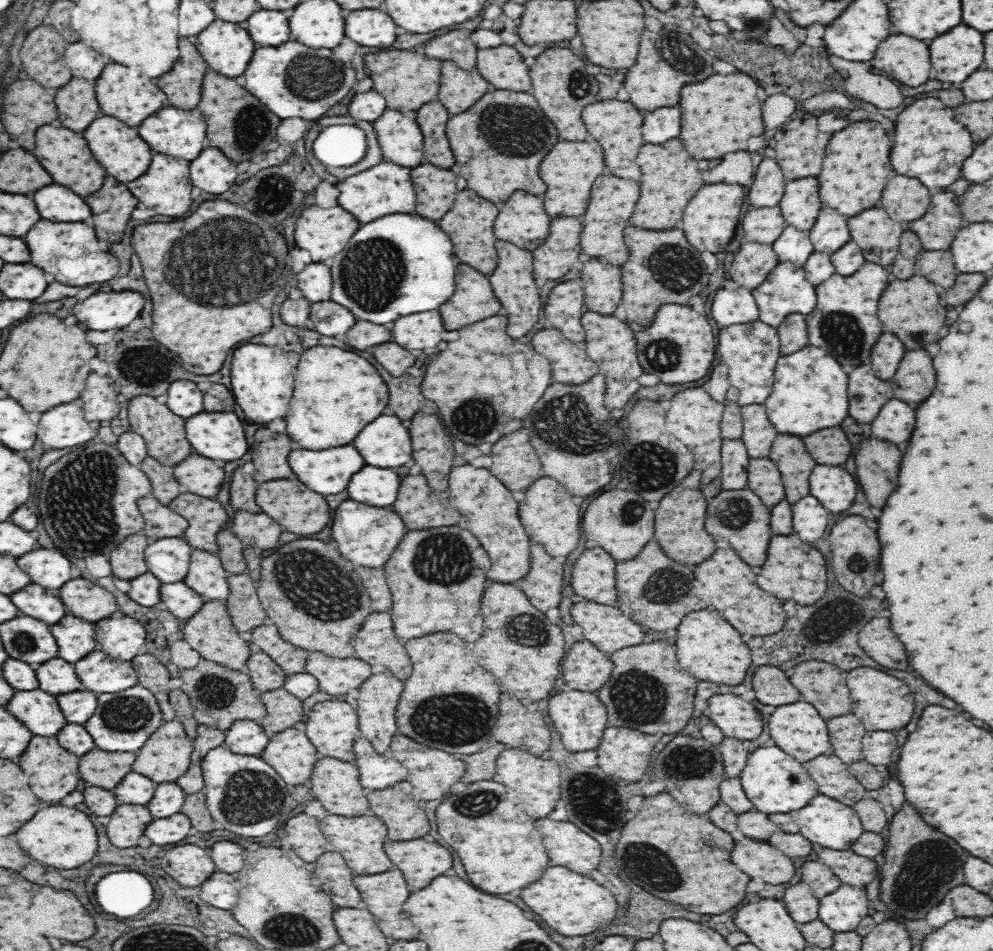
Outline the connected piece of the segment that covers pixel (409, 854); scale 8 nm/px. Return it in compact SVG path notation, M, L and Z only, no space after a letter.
M406 840L406 842L386 842L386 854L404 872L404 878L412 890L428 886L436 876L452 868L452 854L426 840Z

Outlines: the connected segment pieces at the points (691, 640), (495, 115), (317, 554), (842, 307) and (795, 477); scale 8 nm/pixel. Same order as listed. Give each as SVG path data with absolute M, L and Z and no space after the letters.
M696 610L684 616L682 624L678 626L676 658L682 670L690 672L692 676L728 686L738 686L744 682L744 676L752 660L750 650L742 642L740 634L716 610Z
M489 90L470 110L448 120L446 134L460 176L468 180L468 188L478 196L496 204L508 200L516 190L526 190L530 194L546 192L538 176L538 166L560 138L530 92Z
M308 538L275 547L273 552L262 559L261 578L256 587L261 606L276 624L280 636L309 652L352 657L355 650L350 646L352 636L360 630L364 618L372 614L370 598L352 562L332 548L332 544Z
M865 261L852 276L845 277L834 273L830 278L815 286L816 306L810 314L804 315L809 344L821 350L828 350L828 354L834 356L842 366L850 364L850 368L853 368L862 364L866 365L866 362L871 360L872 346L876 344L878 336L883 332L882 321L876 316L876 310L878 310L878 300L880 300L886 286L888 286L886 270L882 266L876 266L868 261Z
M778 433L768 457L781 472L785 499L790 504L810 494L808 476L817 464L806 452L800 438Z

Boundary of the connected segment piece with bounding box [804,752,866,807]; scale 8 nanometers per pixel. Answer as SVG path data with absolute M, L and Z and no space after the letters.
M822 754L806 762L810 776L817 784L819 794L835 798L848 806L862 800L866 792L862 783L850 774L848 764L838 756Z

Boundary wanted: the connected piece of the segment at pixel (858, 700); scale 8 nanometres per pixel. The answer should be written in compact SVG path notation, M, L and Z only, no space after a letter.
M860 667L850 671L846 676L846 684L852 692L854 714L867 731L896 730L904 728L910 722L914 714L914 698L902 680L888 676L880 670Z

